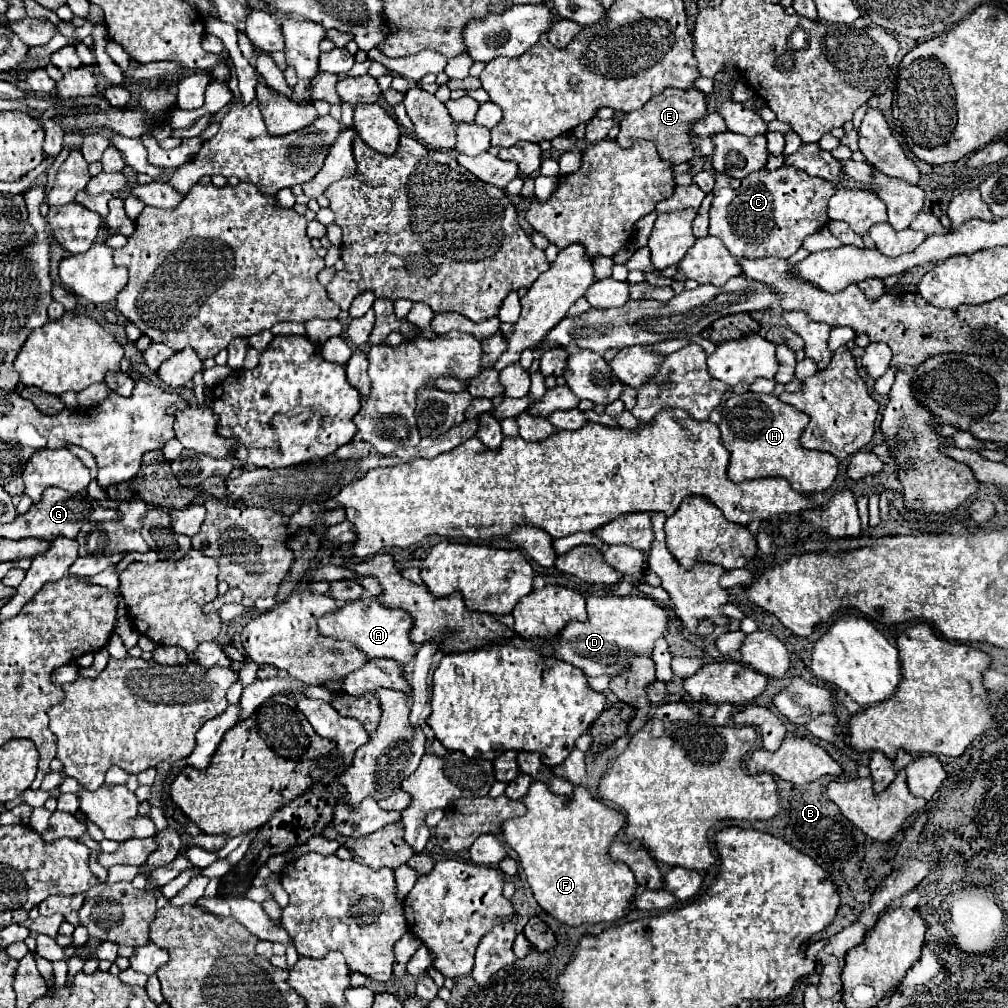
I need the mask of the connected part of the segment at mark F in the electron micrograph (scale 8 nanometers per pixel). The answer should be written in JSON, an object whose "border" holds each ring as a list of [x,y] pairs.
{"border":[[[533,780],[521,802],[527,806],[525,816],[503,822],[501,836],[519,854],[539,906],[569,926],[623,918],[637,884],[623,862],[607,856],[607,848],[623,828],[625,816],[595,800],[585,786],[575,786],[575,796],[563,798],[555,796],[543,782]]]}

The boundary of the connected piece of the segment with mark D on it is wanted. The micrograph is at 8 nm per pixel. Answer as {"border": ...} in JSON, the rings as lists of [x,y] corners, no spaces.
{"border":[[[589,594],[587,596],[587,612],[589,612],[587,622],[577,622],[577,620],[567,622],[567,626],[561,628],[561,632],[555,636],[555,640],[549,646],[555,652],[553,654],[555,658],[565,660],[565,662],[569,662],[573,666],[579,666],[585,672],[585,676],[601,676],[601,674],[615,676],[615,674],[619,674],[621,670],[627,668],[627,660],[633,654],[651,654],[653,642],[659,636],[665,634],[667,618],[669,618],[669,612],[665,608],[655,604],[651,598],[643,598],[643,596]]]}

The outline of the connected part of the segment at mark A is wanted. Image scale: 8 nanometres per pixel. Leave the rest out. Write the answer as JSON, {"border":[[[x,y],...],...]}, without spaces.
{"border":[[[367,592],[359,600],[347,602],[335,612],[321,616],[317,620],[317,626],[323,636],[335,638],[335,640],[347,640],[359,650],[363,650],[369,658],[393,658],[403,664],[409,664],[415,656],[415,648],[409,640],[409,630],[413,626],[411,616],[407,616],[407,612],[397,610],[397,608],[395,610],[385,608]]]}

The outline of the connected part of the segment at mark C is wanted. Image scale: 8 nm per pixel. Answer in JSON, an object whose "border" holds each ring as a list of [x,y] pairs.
{"border":[[[781,166],[777,170],[759,170],[749,174],[743,182],[733,182],[727,174],[717,174],[713,188],[713,202],[709,210],[709,234],[723,240],[727,250],[735,258],[763,258],[777,256],[789,258],[801,248],[803,238],[819,232],[827,222],[827,200],[835,194],[835,186],[823,178],[813,178],[791,166]]]}

